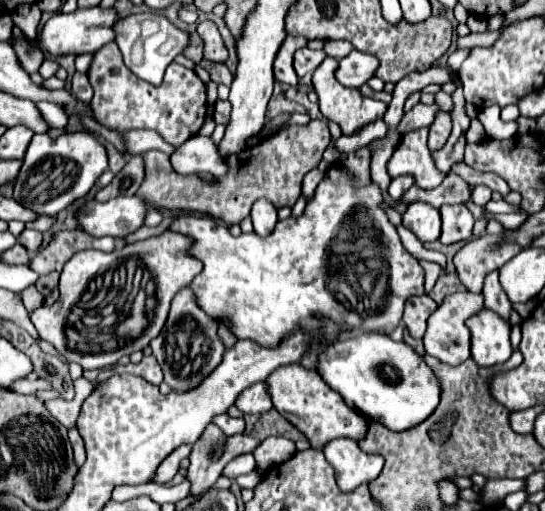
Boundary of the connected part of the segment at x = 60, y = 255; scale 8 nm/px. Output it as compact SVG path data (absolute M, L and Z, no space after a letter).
M73 230L73 232L59 232L49 246L41 248L37 256L29 262L29 268L37 272L39 276L49 274L49 272L61 272L65 262L81 252L81 250L103 250L103 252L113 252L117 248L117 242L113 238L95 238L91 234L85 234L83 230Z

